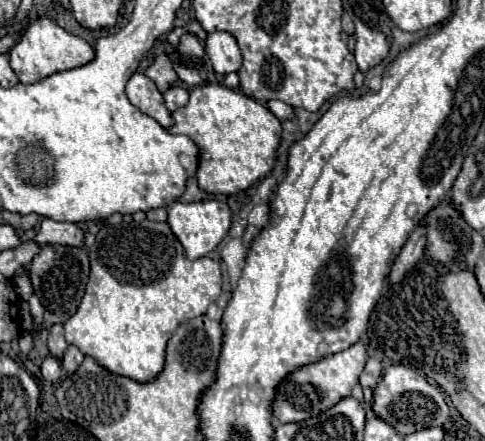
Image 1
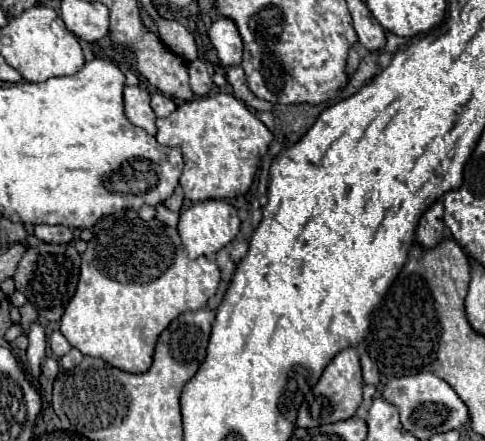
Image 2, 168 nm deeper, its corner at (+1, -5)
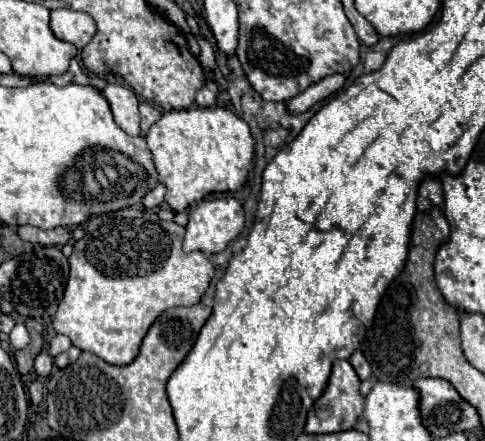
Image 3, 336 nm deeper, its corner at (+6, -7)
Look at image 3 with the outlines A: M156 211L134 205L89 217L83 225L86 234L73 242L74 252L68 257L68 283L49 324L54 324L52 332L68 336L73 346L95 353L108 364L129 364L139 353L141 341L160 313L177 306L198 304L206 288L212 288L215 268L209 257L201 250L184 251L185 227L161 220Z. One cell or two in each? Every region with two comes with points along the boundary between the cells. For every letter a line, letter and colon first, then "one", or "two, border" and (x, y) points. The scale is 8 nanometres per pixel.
A: one

